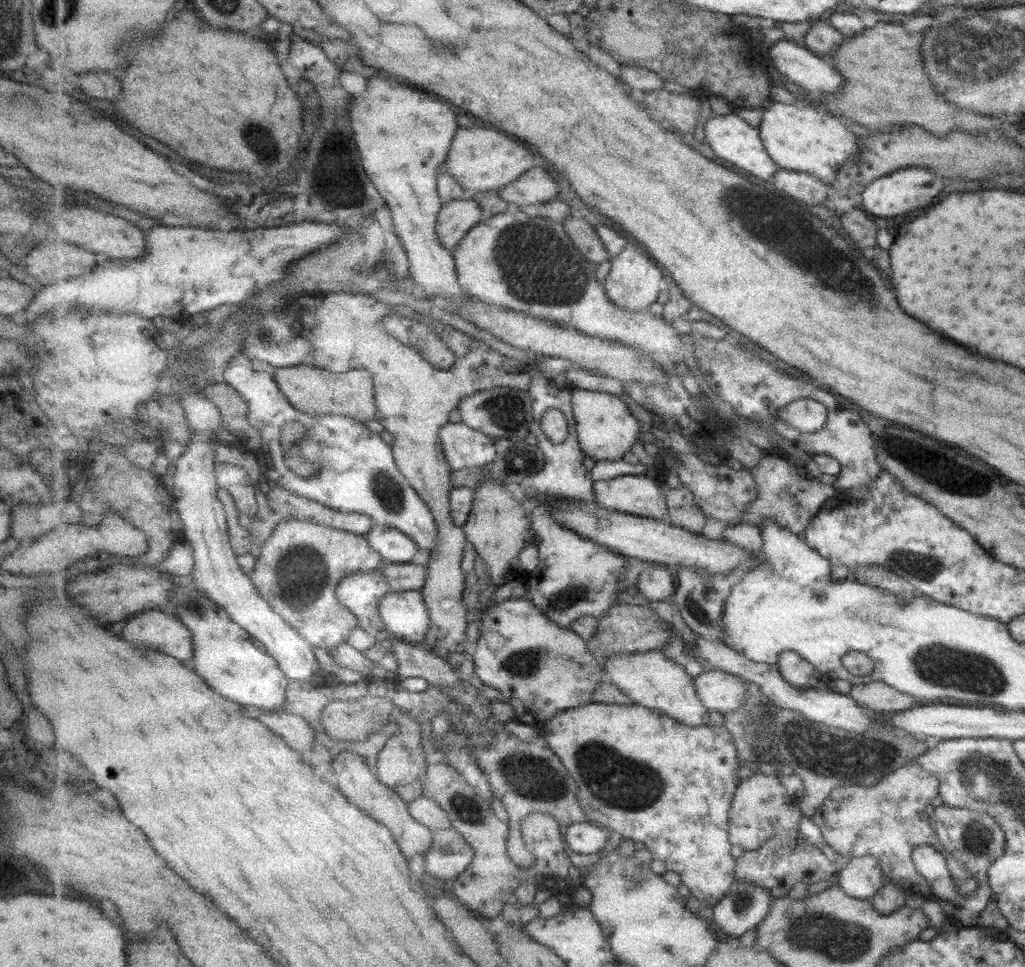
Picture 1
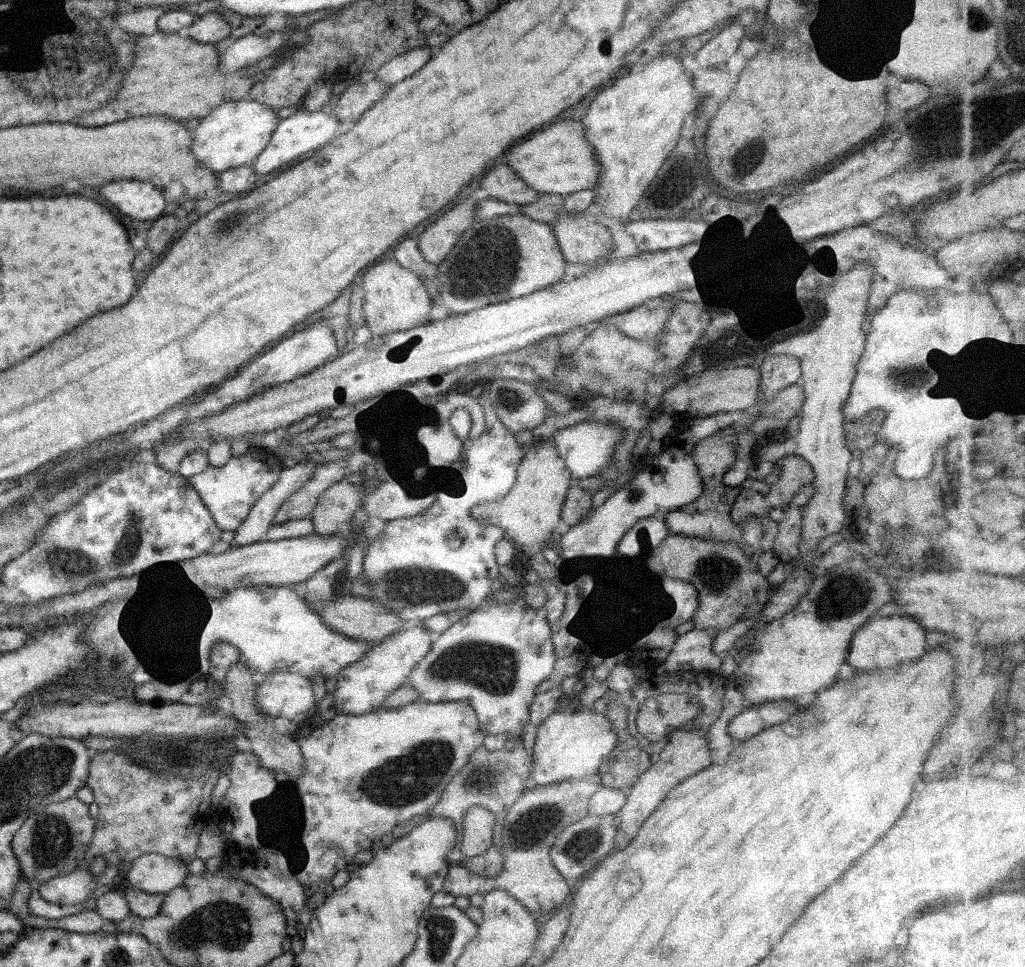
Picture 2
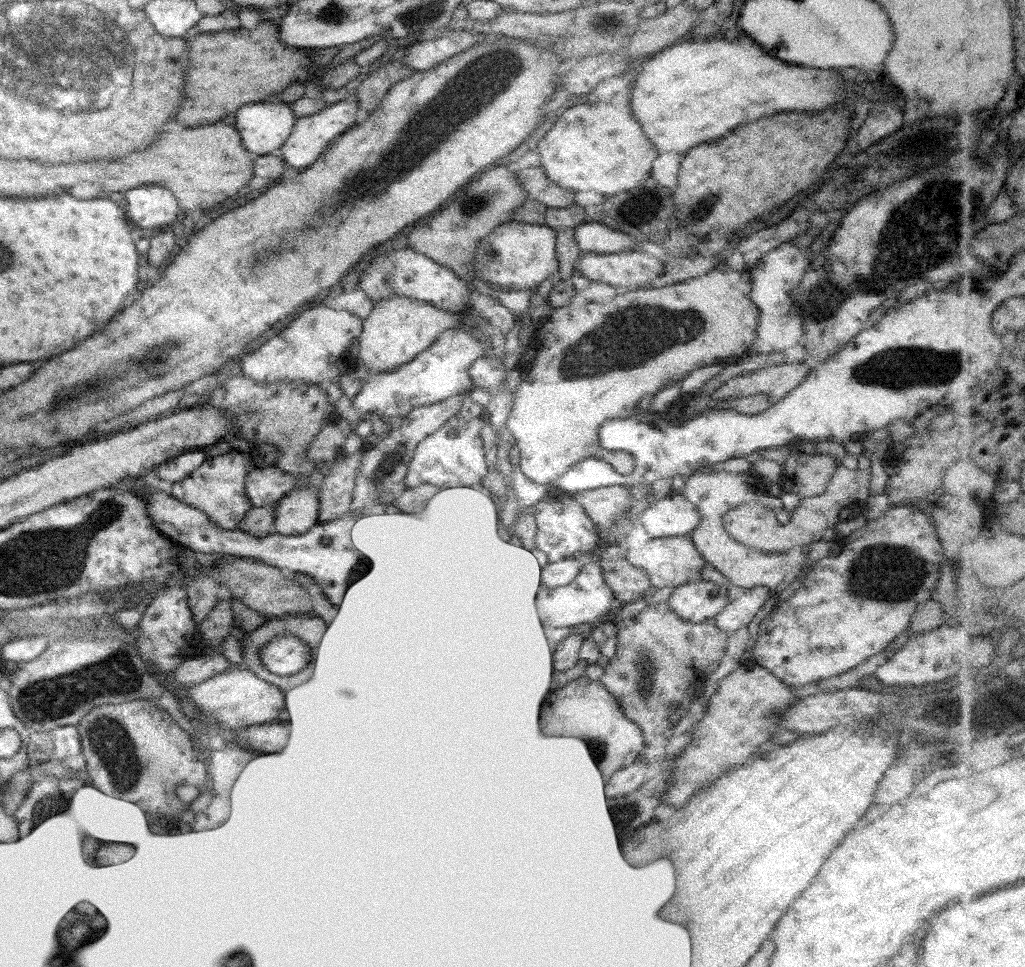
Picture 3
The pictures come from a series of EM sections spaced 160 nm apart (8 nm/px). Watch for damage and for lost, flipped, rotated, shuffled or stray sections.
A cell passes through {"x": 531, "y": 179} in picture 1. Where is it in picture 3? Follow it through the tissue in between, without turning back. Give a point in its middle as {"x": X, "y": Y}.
{"x": 538, "y": 189}

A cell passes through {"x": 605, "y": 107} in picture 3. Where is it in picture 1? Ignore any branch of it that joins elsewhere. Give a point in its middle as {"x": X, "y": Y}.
{"x": 482, "y": 160}

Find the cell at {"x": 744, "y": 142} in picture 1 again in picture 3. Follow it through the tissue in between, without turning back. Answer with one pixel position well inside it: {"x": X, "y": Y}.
{"x": 309, "y": 136}

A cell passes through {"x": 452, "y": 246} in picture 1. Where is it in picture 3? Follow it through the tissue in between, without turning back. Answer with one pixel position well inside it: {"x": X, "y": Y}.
{"x": 631, "y": 271}

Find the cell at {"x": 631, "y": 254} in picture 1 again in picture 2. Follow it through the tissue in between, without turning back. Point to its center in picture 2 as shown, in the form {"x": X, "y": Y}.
{"x": 393, "y": 300}

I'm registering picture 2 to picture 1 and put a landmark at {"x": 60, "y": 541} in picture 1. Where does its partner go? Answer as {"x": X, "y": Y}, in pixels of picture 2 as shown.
{"x": 964, "y": 541}

